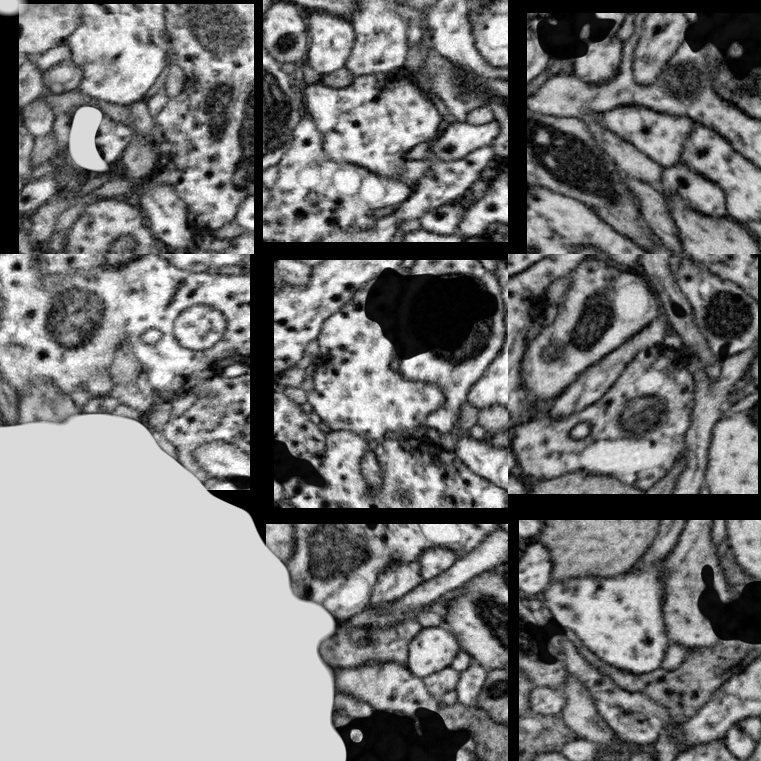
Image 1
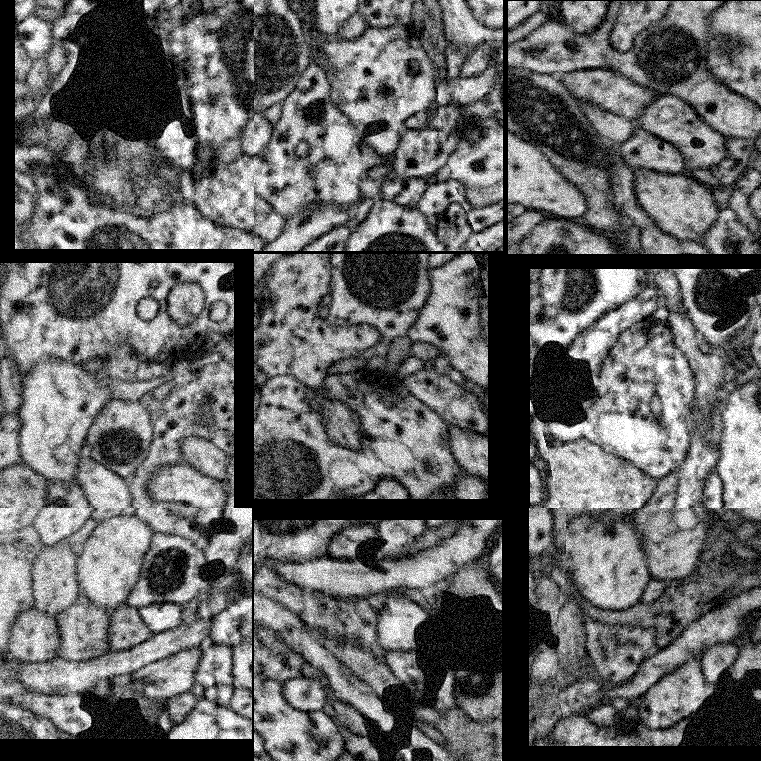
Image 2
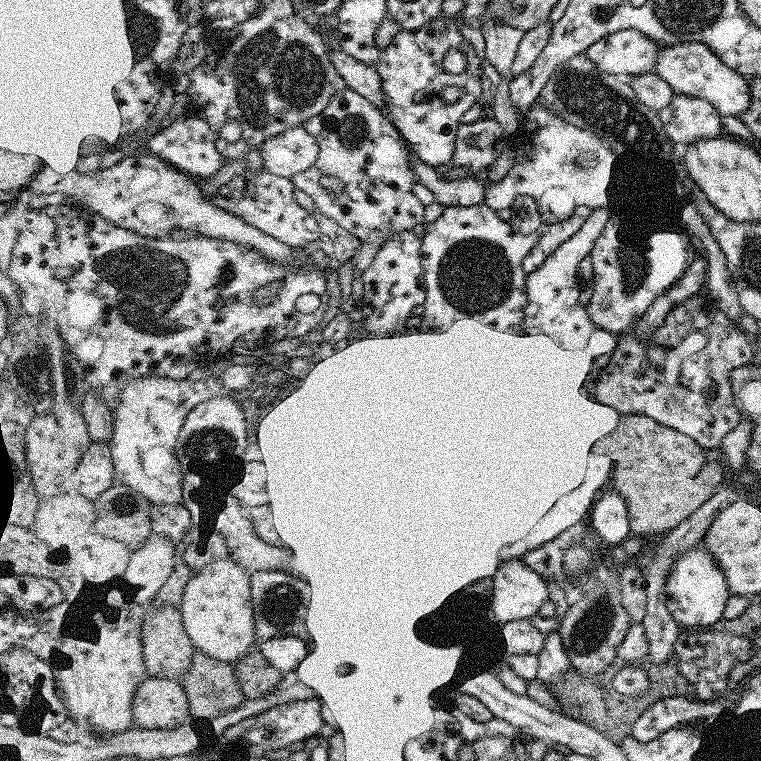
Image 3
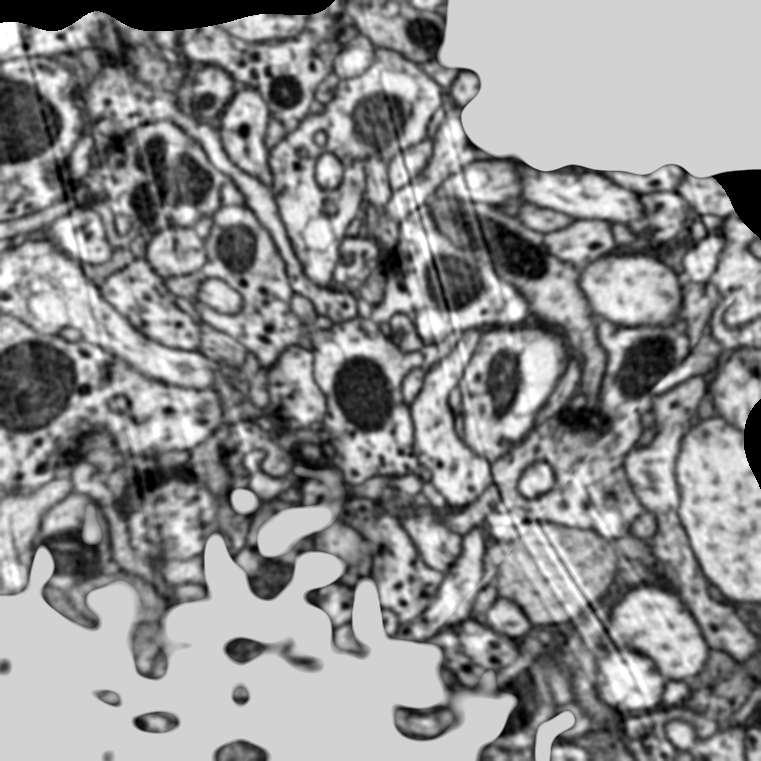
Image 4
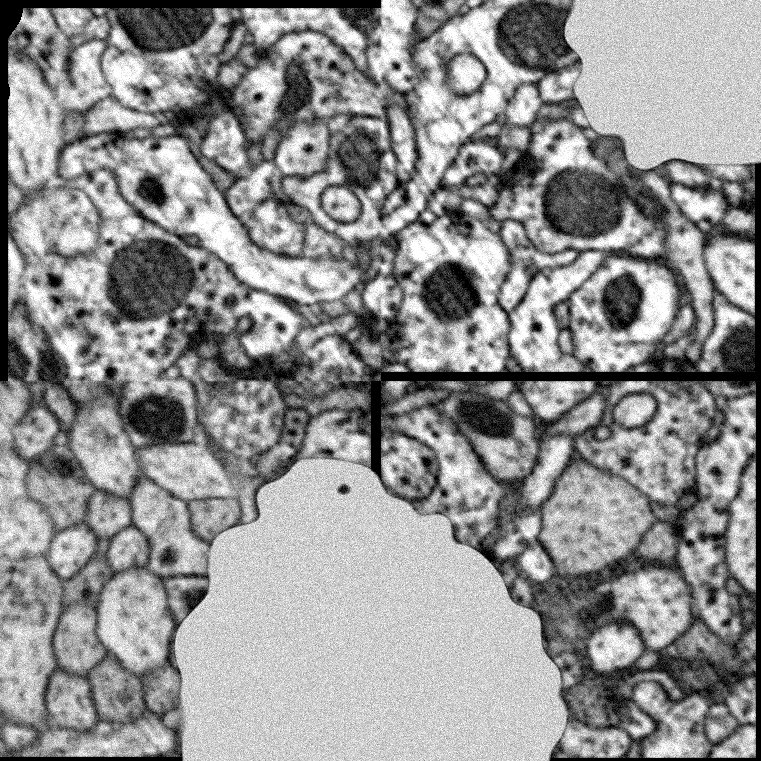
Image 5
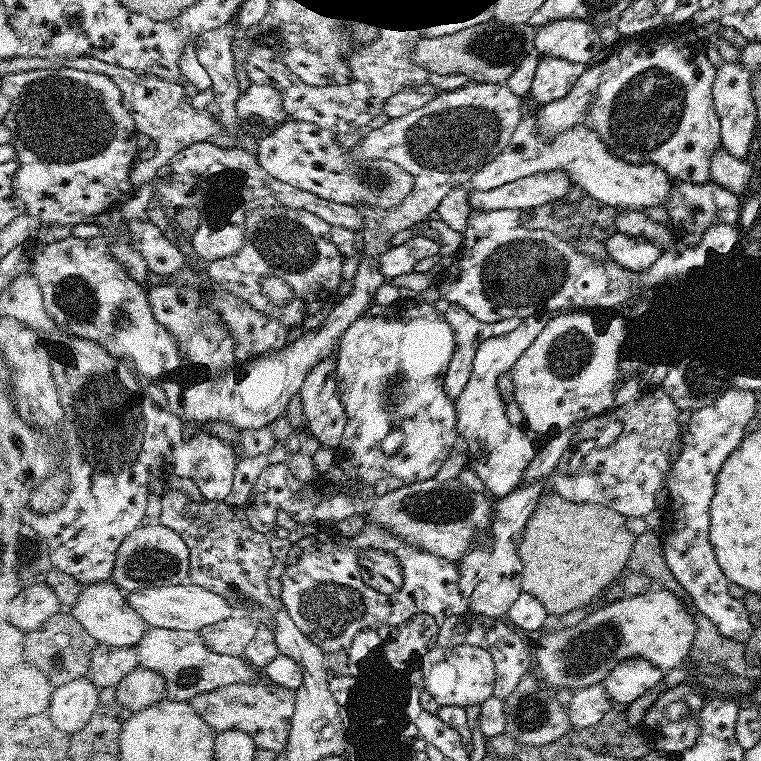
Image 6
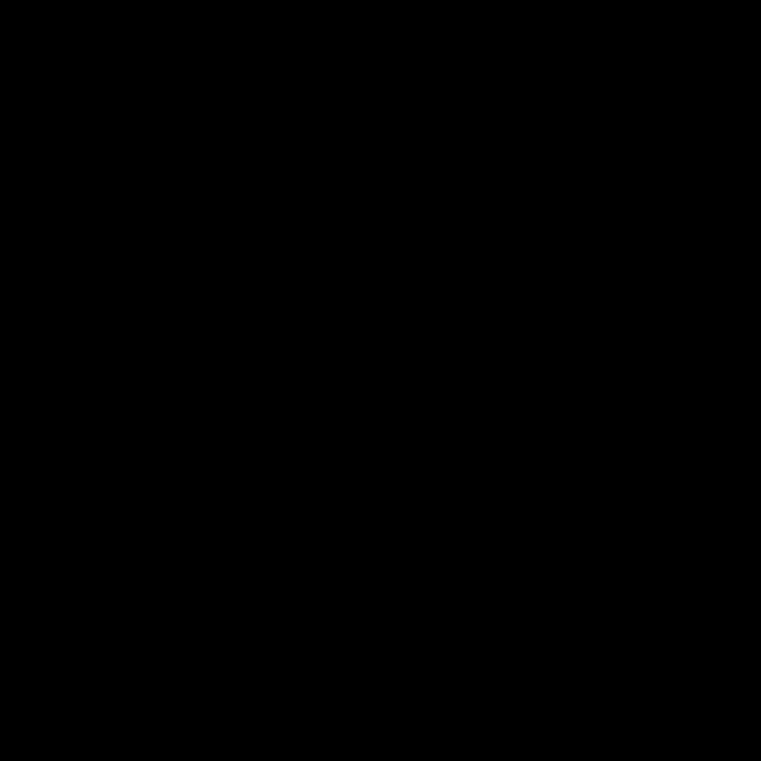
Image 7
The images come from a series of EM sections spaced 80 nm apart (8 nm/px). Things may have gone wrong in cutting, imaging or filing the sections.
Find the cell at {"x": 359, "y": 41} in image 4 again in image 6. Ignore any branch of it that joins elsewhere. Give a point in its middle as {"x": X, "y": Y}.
{"x": 413, "y": 99}

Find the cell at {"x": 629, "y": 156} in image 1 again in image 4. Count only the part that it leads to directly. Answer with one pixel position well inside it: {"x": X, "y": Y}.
{"x": 537, "y": 218}

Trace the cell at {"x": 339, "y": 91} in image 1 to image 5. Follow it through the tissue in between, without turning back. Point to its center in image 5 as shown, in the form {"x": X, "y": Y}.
{"x": 522, "y": 36}

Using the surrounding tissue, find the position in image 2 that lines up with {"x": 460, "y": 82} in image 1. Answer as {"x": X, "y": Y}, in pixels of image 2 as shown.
{"x": 453, "y": 30}

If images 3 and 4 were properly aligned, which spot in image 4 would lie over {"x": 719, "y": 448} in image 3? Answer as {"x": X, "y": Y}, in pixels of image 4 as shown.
{"x": 633, "y": 539}

